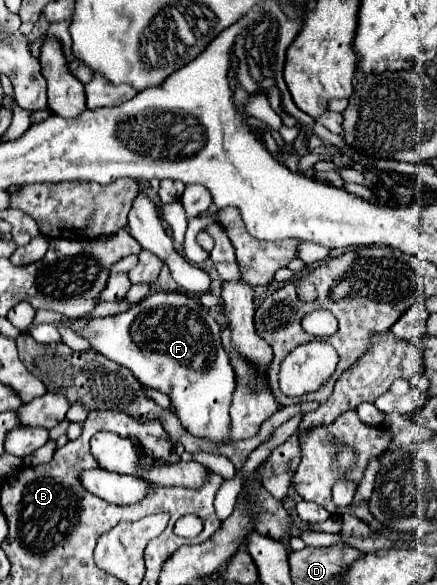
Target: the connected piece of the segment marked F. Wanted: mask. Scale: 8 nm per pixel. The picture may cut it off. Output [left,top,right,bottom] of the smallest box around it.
[68,291,236,445]

